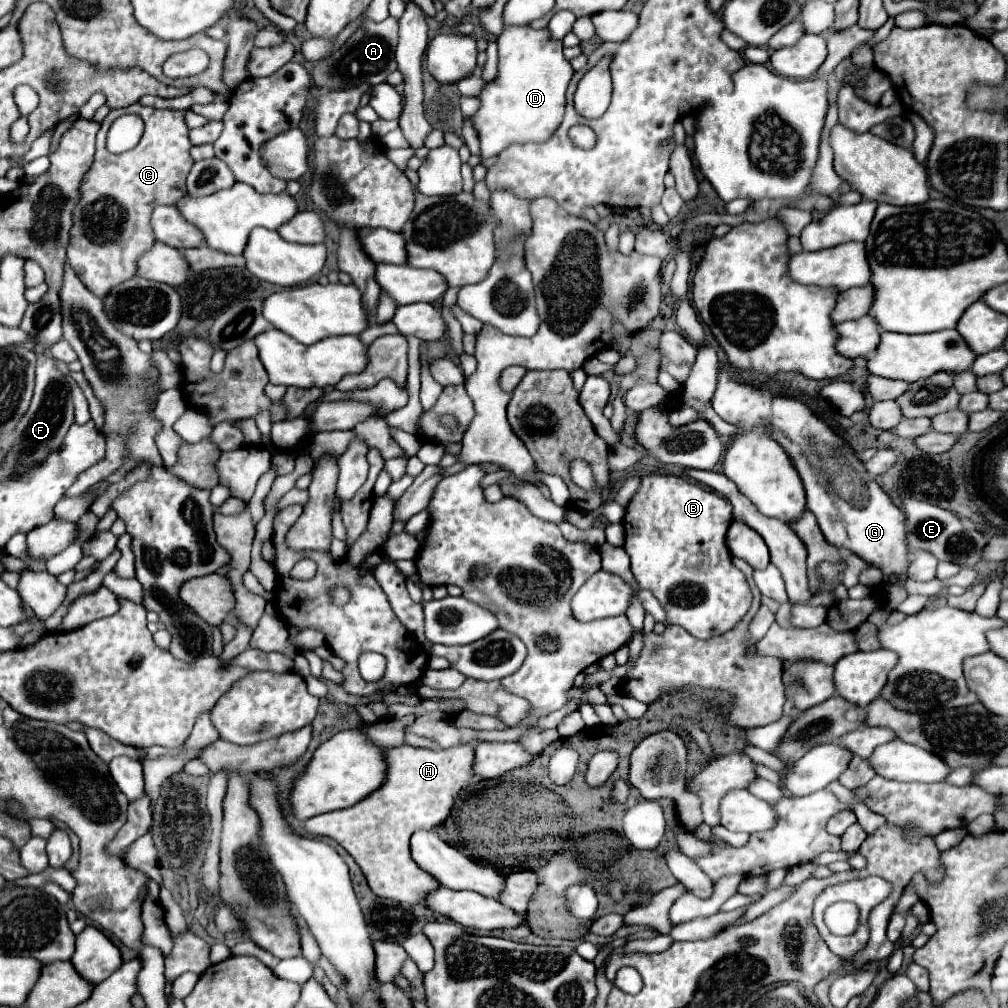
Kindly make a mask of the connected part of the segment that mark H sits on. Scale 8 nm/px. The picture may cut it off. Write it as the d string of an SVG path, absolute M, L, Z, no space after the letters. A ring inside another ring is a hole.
M472 744L466 746L454 746L446 750L430 750L430 748L414 748L414 746L398 746L398 748L388 748L386 750L386 780L384 784L368 794L360 804L354 804L352 808L346 810L336 810L336 812L326 812L320 816L314 816L312 820L306 820L304 828L310 836L324 836L336 840L362 868L366 882L376 896L398 900L398 902L408 902L408 904L424 904L424 896L438 888L440 884L420 870L414 860L410 858L410 836L418 828L432 830L438 824L442 824L458 796L458 792L474 778L472 774Z

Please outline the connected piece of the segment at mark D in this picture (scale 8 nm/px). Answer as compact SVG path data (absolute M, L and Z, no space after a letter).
M510 28L498 36L498 74L476 96L480 108L470 122L480 138L484 158L500 154L514 142L542 142L552 136L564 116L564 94L574 70L562 54L562 42L552 40L550 30Z

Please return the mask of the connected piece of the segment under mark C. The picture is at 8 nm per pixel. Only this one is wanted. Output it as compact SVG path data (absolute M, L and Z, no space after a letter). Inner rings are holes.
M132 104L112 110L98 130L96 160L80 184L80 200L74 208L68 260L86 288L100 298L116 284L132 278L136 274L138 258L152 248L154 234L150 228L150 214L156 206L148 204L176 204L186 194L184 180L194 160L188 152L192 144L184 122L185 112ZM124 114L138 114L144 120L144 134L136 148L114 156L106 150L106 134L112 122Z

